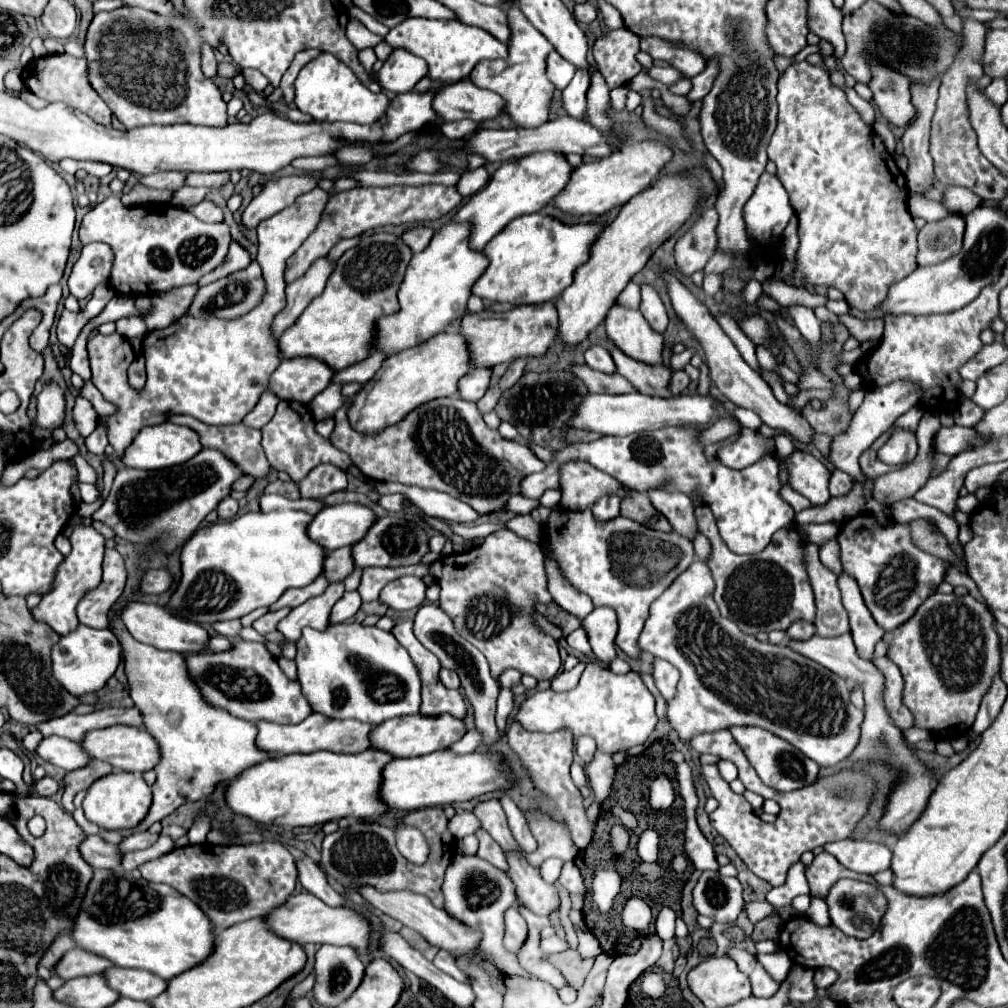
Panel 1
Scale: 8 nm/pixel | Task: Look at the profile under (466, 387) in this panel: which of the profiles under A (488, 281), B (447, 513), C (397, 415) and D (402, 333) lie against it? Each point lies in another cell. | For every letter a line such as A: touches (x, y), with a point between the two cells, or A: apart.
A: apart
B: apart
C: touches (461, 379)
D: apart

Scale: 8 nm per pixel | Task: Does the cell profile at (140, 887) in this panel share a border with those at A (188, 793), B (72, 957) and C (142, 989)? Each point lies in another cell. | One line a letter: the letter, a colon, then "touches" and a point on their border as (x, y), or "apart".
A: apart
B: touches (96, 953)
C: touches (142, 969)

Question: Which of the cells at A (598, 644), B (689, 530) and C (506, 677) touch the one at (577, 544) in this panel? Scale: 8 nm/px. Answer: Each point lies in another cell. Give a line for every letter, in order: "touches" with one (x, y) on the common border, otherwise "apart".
A: touches (616, 617)
B: touches (682, 535)
C: apart

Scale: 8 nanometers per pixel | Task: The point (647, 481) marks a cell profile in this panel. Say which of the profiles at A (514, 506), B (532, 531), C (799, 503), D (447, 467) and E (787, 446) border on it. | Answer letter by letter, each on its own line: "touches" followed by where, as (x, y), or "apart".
A: touches (528, 497)
B: apart
C: touches (786, 500)
D: touches (529, 475)
E: touches (780, 455)

